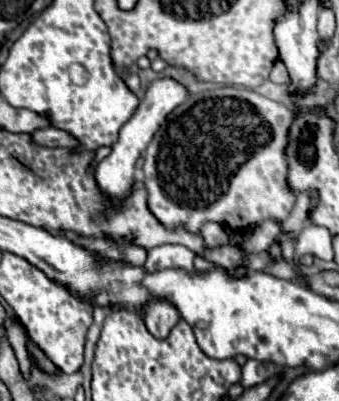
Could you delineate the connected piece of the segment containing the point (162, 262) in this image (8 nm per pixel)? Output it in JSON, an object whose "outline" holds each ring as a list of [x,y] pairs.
{"outline":[[[163,244],[155,246],[147,252],[145,266],[147,272],[159,272],[165,268],[183,268],[185,272],[197,272],[193,266],[195,252],[181,244]]]}

